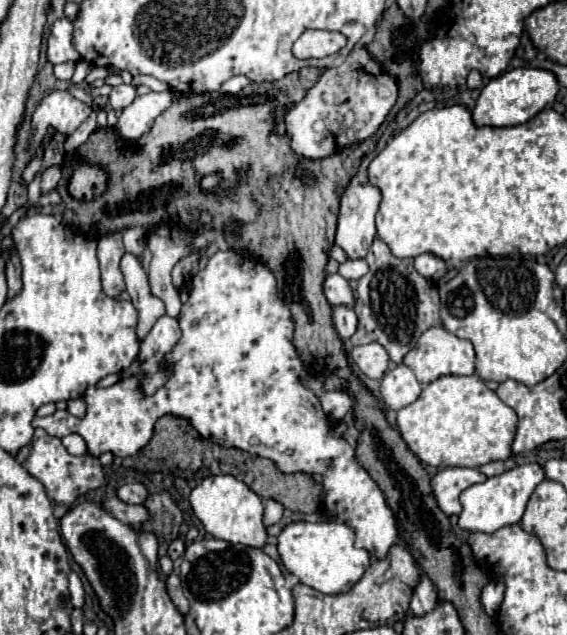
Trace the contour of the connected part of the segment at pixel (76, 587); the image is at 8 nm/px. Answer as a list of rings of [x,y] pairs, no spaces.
[[[71,571],[69,574],[69,593],[71,593],[71,603],[73,607],[80,609],[84,605],[85,591],[80,576]]]

